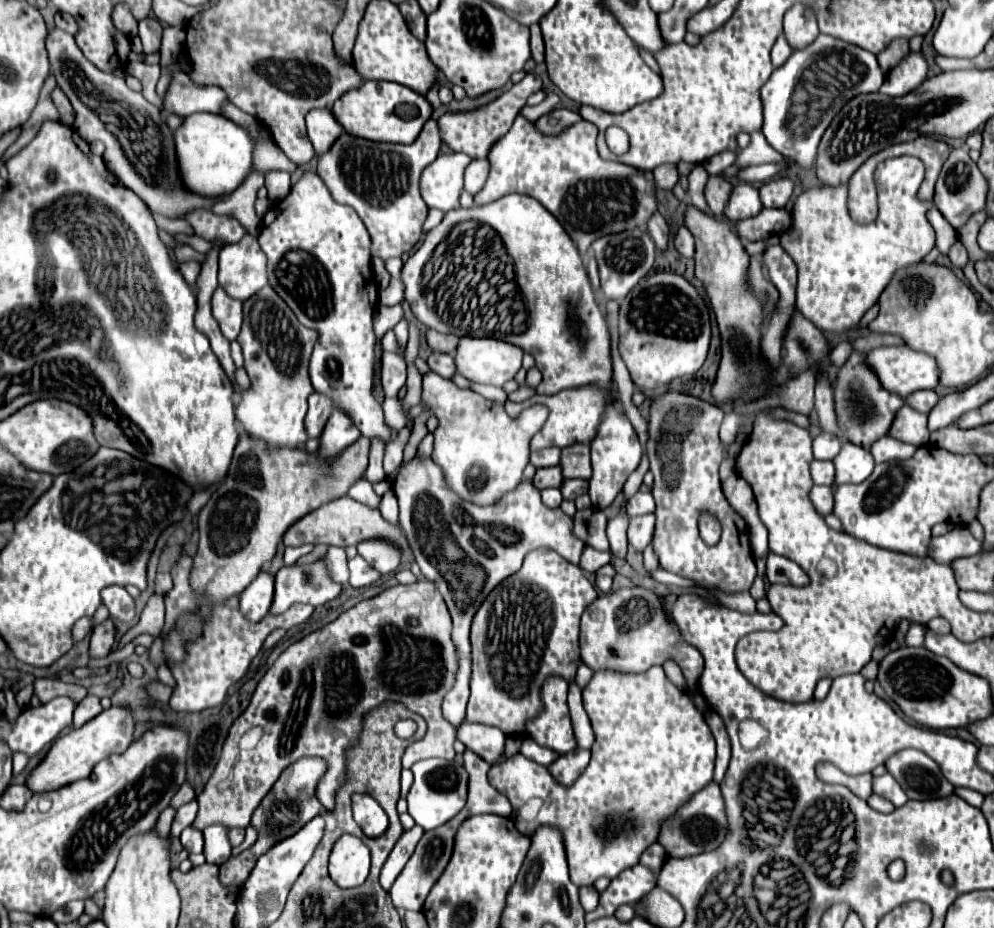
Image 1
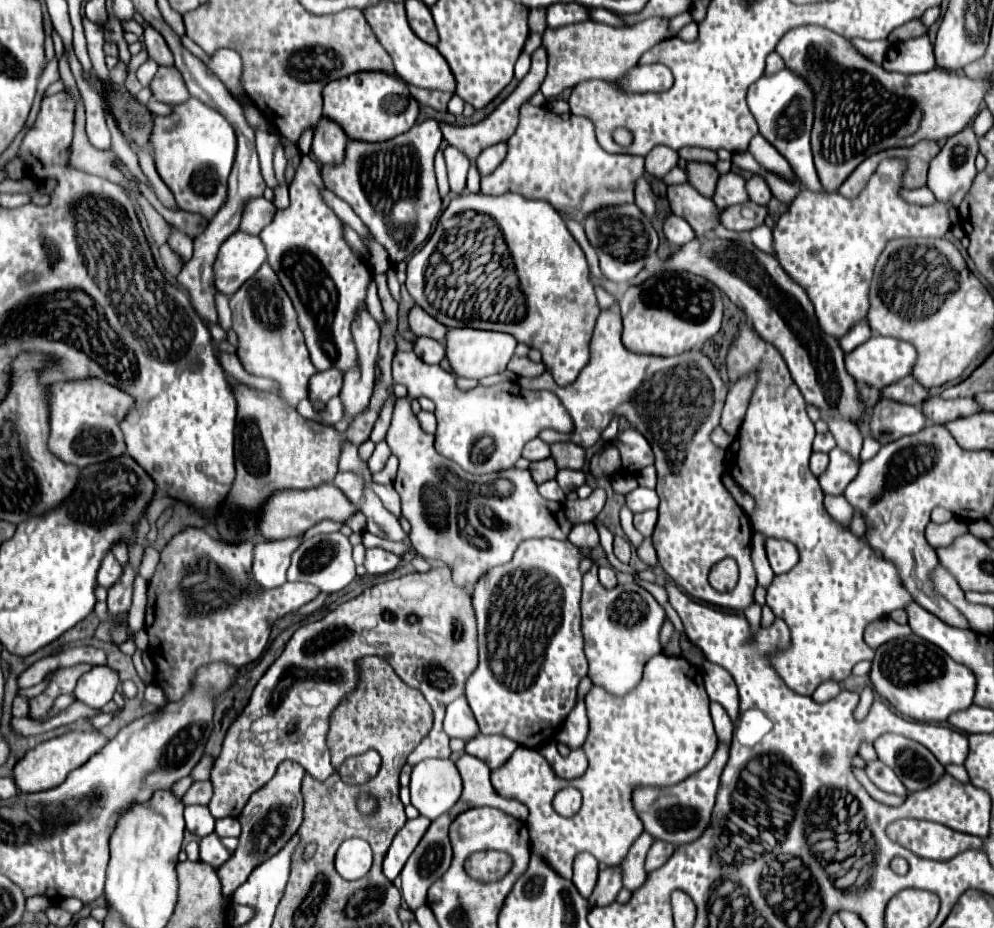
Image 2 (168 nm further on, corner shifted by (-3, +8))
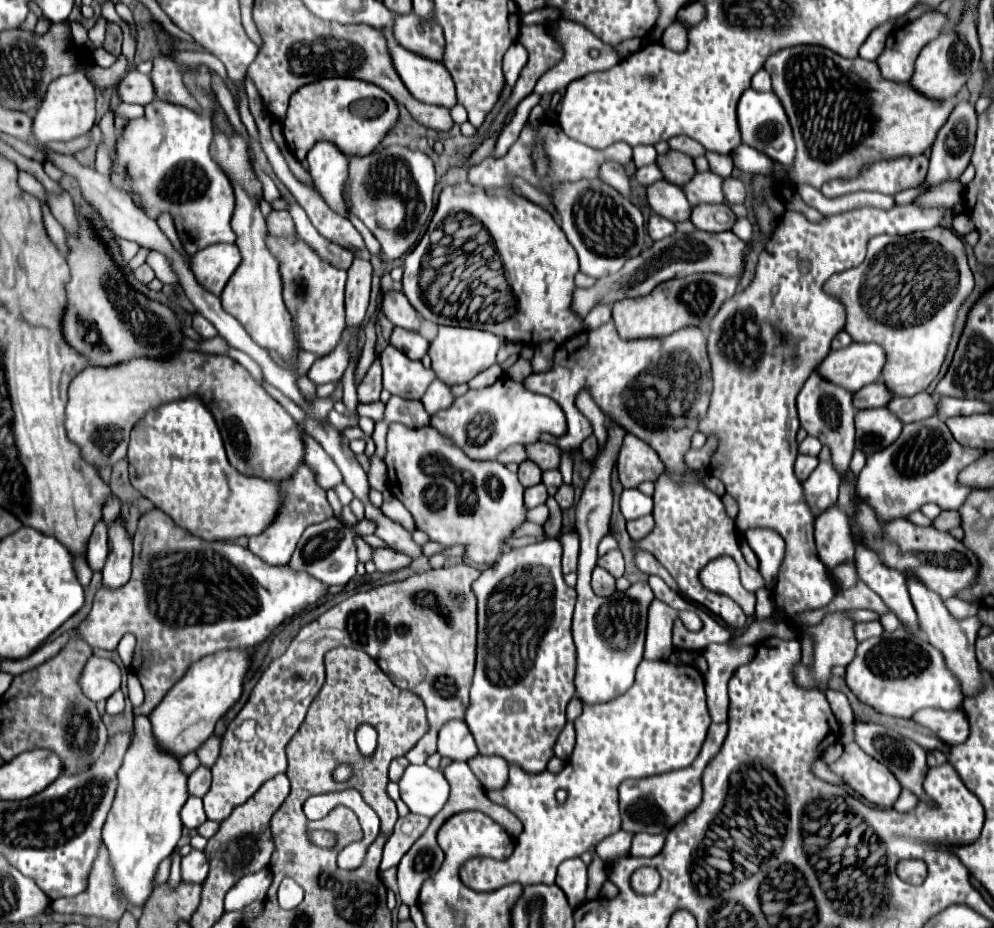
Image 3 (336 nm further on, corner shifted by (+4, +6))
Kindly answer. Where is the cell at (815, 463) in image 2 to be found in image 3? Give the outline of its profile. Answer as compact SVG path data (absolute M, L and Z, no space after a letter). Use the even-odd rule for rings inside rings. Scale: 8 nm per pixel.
M800 454L798 458L796 458L796 466L794 466L794 470L796 470L796 476L804 482L810 474L812 474L812 470L818 466L818 458L816 456L806 456L806 454Z

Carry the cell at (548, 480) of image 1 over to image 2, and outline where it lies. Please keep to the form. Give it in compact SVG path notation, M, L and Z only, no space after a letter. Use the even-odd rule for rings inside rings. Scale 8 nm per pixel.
M545 458L545 460L539 460L539 462L531 462L529 472L531 472L531 476L533 476L533 480L535 480L537 484L543 484L543 482L555 478L557 466L555 466L555 460Z

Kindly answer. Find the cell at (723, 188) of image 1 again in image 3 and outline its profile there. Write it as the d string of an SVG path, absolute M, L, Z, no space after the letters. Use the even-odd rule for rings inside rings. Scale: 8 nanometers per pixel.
M670 150L666 156L658 156L658 166L664 174L664 180L668 180L676 186L684 186L684 184L688 184L690 178L696 176L694 160L688 158L686 154L678 154L674 150Z

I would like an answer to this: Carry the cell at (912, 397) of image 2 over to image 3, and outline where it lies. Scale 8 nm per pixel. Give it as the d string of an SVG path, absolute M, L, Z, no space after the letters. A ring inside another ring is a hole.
M874 382L874 384L868 384L862 390L854 392L854 406L858 410L880 408L880 406L888 406L888 402L892 398L894 398L894 394L888 390L888 386L884 382Z

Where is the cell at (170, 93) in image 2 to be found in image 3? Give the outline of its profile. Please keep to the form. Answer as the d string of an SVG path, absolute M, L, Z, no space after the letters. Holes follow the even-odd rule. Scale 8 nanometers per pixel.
M138 70L130 72L122 80L122 84L118 86L118 92L120 92L120 98L124 102L134 102L134 104L142 104L142 106L146 106L148 102L152 102L156 98L156 92L154 92L150 76L142 74Z

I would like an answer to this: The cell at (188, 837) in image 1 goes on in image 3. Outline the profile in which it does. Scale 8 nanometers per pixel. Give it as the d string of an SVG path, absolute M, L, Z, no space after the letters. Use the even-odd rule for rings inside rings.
M190 796L186 800L186 804L182 806L180 810L180 818L182 818L182 824L190 830L198 828L200 824L206 822L206 814L204 814L204 808L202 808L202 798L194 798Z

